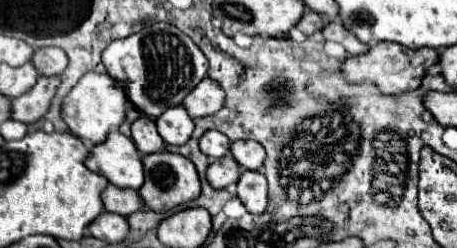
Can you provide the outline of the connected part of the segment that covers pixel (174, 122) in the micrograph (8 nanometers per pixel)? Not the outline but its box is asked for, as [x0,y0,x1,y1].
[156,106,194,144]

